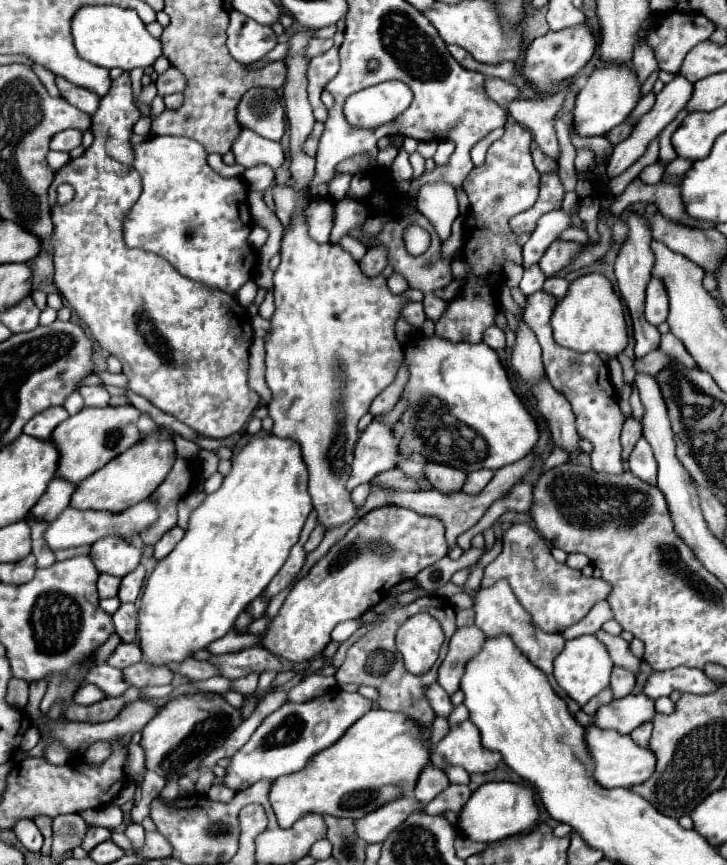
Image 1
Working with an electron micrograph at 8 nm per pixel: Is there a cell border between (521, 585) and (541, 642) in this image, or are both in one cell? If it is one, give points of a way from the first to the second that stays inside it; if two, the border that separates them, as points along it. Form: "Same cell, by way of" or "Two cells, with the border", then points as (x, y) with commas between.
Two cells, with the border (482, 585), (483, 587), (490, 587), (500, 580), (508, 581), (518, 602), (530, 614), (534, 626), (537, 626), (544, 632), (562, 634)

